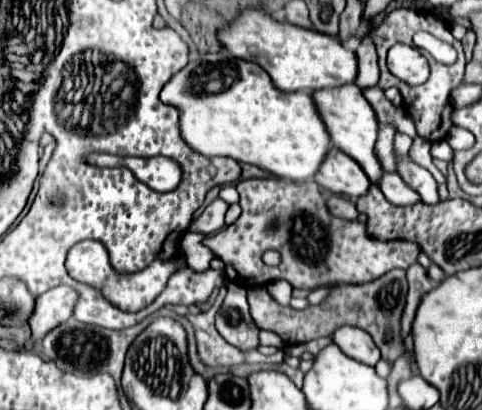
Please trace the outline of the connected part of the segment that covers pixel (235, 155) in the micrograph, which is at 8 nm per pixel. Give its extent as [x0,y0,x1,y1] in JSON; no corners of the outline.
[159,51,331,181]

